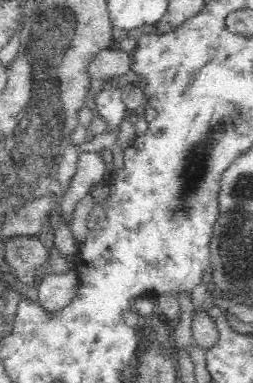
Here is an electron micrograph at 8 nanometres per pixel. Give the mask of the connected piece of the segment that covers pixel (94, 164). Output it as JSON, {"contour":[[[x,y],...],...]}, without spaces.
{"contour":[[[81,152],[77,159],[78,168],[68,190],[62,196],[60,202],[60,214],[63,217],[63,224],[69,224],[73,220],[72,213],[76,203],[90,190],[102,182],[106,163],[98,152]]]}

